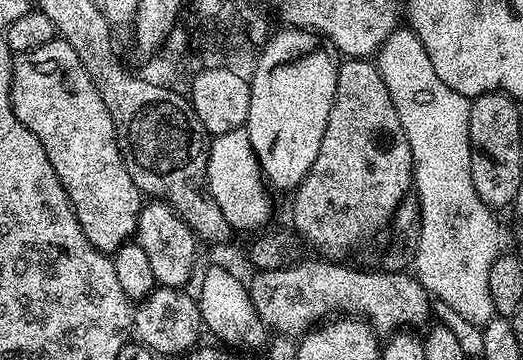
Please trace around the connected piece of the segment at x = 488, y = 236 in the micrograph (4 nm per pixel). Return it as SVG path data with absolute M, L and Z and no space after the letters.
M397 29L379 46L377 66L389 89L389 97L393 99L393 105L401 117L401 125L405 129L405 137L409 137L413 153L413 169L417 176L417 194L421 207L421 233L413 262L414 274L438 302L440 299L461 318L484 325L496 314L493 297L489 297L489 269L493 269L493 261L499 258L501 248L496 212L489 204L483 203L481 197L477 197L477 189L473 189L469 141L471 99L449 89L449 85L437 77L433 61L429 61L429 53L425 53L425 45L421 45L418 35L410 29Z

